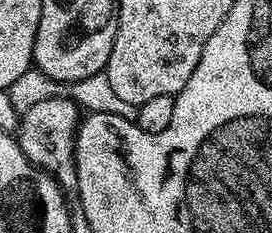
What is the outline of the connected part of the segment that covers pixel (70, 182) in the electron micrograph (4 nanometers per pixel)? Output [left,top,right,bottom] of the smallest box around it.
[16,96,79,192]

